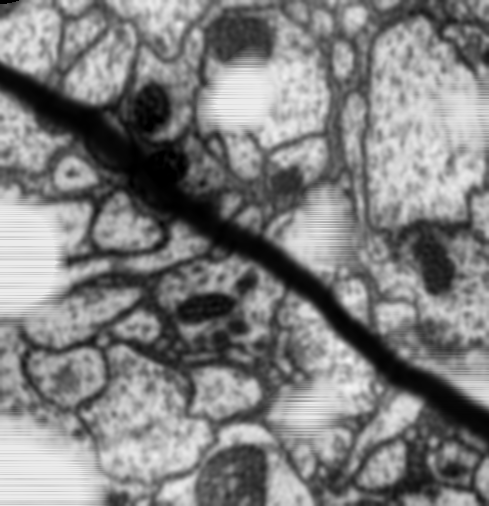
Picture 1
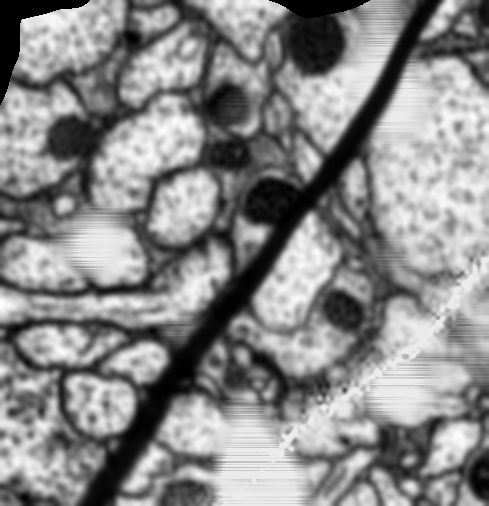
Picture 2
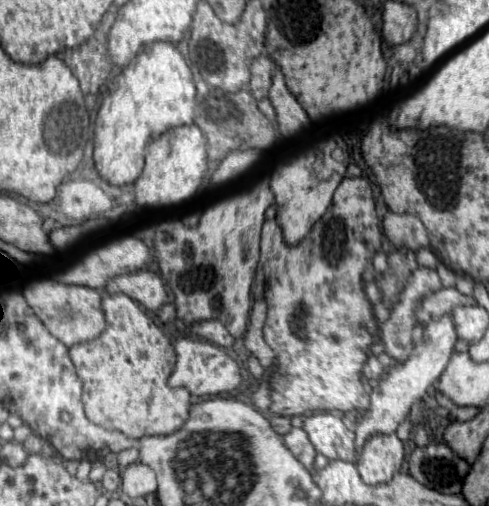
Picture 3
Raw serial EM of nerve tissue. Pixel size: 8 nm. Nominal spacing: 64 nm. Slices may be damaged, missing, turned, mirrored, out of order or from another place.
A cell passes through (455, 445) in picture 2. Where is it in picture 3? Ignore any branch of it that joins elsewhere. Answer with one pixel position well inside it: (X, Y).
(462, 382)

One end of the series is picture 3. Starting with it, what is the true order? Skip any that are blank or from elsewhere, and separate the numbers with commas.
3, 1, 2

